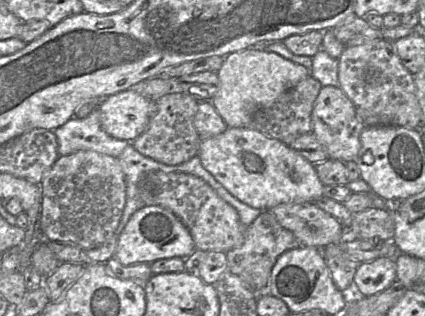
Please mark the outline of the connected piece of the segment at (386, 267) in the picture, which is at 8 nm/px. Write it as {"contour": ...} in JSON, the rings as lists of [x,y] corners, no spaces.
{"contour":[[[391,258],[360,263],[354,275],[354,289],[368,297],[388,288],[396,280],[396,264]]]}

